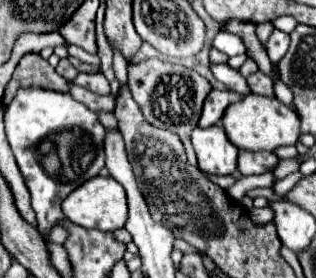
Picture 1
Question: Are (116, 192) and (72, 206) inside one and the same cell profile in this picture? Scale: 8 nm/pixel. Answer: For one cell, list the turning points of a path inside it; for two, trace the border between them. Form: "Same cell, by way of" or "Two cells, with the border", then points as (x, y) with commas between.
Same cell, by way of (94, 201)

